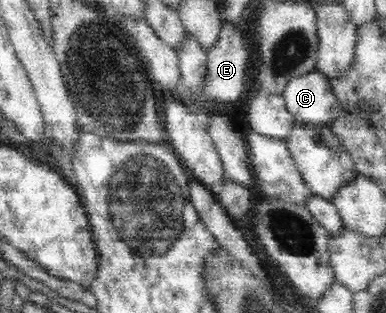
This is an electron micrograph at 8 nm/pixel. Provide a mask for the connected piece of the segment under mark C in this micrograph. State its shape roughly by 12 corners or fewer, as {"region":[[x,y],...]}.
{"region":[[296,75],[281,93],[287,113],[308,125],[340,114],[325,76]]}

